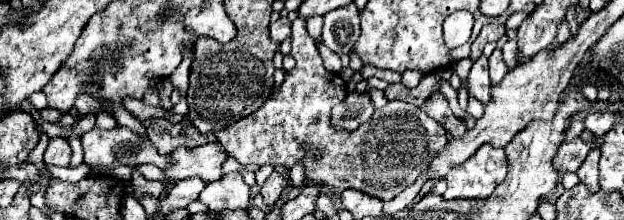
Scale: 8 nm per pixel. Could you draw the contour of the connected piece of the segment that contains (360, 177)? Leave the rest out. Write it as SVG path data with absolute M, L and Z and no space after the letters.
M304 19L292 21L292 57L296 59L296 67L292 71L286 71L284 83L280 87L274 87L272 95L266 99L266 103L240 119L238 123L216 131L220 145L228 151L228 155L236 157L242 165L282 165L284 169L292 169L296 163L304 167L304 177L308 183L318 183L318 189L330 189L334 193L342 193L346 189L358 189L362 193L368 193L372 197L378 197L382 201L394 199L398 193L402 193L408 185L412 185L422 171L430 165L430 159L442 151L442 145L446 145L446 129L434 121L428 113L424 113L420 107L410 105L406 101L388 101L388 113L382 117L374 117L372 121L364 123L356 131L338 131L330 123L332 107L338 105L346 95L346 83L338 73L330 73L322 65L322 57L318 53L316 41L308 35Z

